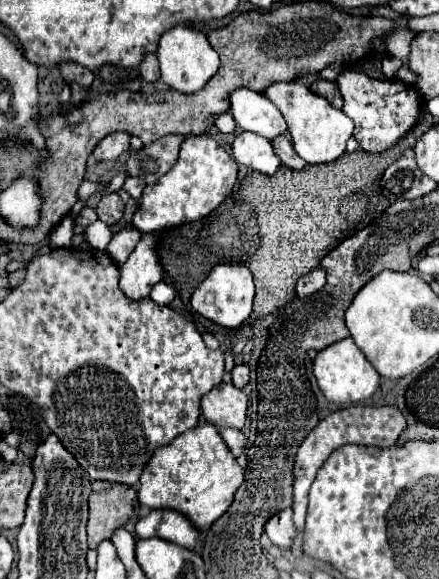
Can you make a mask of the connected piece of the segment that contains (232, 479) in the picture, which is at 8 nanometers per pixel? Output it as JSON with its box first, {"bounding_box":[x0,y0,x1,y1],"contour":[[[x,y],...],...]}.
{"bounding_box":[138,423,244,533],"contour":[[[210,423],[198,425],[178,435],[166,447],[160,447],[150,457],[140,475],[138,501],[148,509],[174,509],[184,513],[202,533],[226,513],[234,501],[236,489],[244,475],[230,449],[222,441],[218,429]]]}

